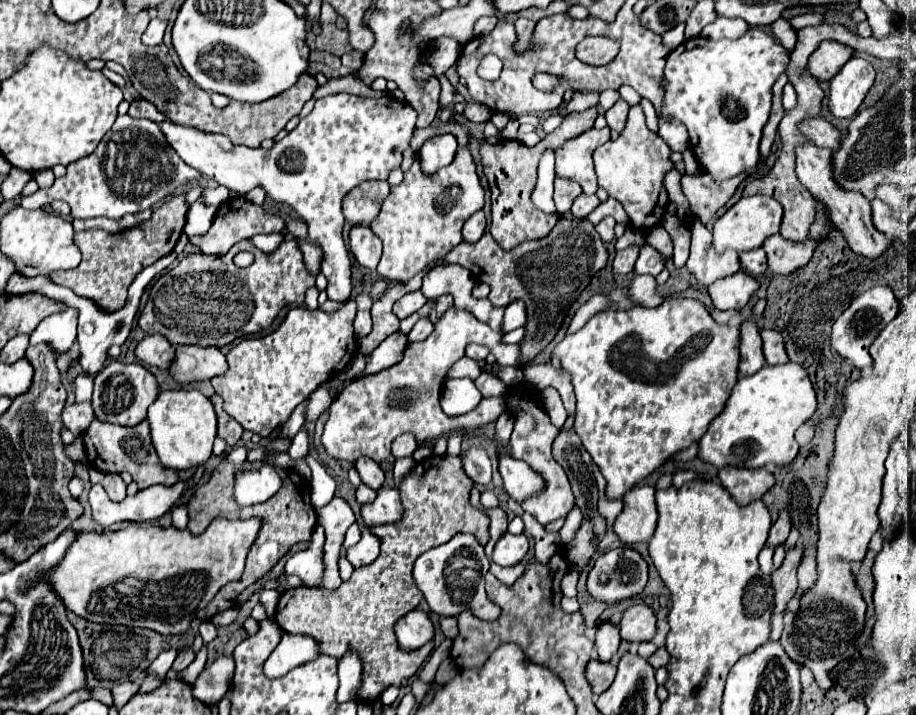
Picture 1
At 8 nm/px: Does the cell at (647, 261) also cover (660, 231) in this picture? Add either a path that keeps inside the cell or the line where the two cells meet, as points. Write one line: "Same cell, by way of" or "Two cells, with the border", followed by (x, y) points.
Two cells, with the border (643, 242), (648, 242), (648, 244), (651, 244), (654, 248), (656, 248), (656, 250), (658, 250), (658, 252), (660, 252), (660, 254), (665, 259)

